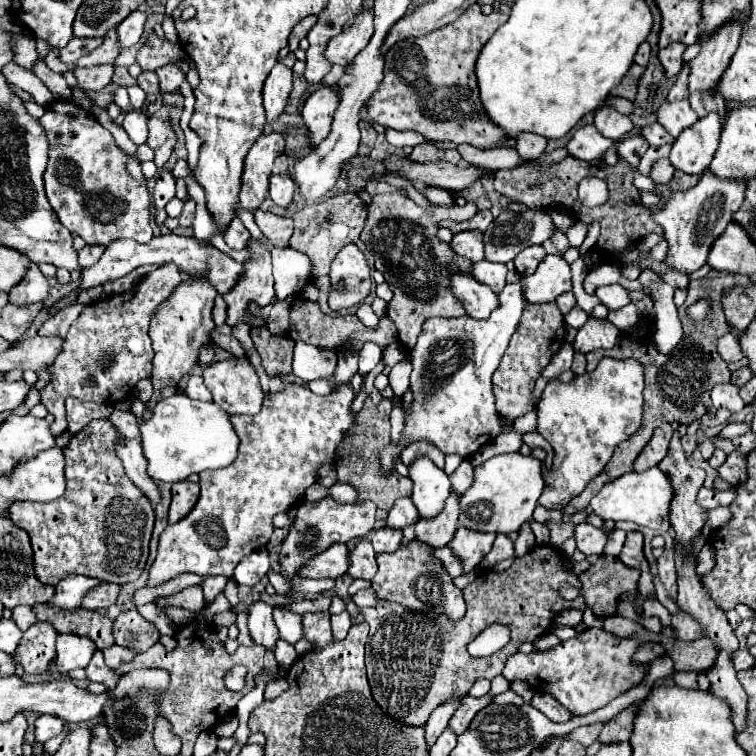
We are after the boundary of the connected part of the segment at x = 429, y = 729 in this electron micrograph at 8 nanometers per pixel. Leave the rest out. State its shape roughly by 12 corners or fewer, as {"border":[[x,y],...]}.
{"border":[[450,700],[432,712],[424,726],[426,748],[448,726],[450,716],[460,700]]}

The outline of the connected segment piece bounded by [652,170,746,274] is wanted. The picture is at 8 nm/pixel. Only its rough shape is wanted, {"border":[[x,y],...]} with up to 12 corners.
{"border":[[708,170],[652,212],[668,242],[664,264],[690,274],[746,192]]}

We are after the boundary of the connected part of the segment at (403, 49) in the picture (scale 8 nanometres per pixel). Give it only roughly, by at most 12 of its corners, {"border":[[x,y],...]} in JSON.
{"border":[[472,4],[394,44],[370,122],[490,146],[476,52],[508,20]]}

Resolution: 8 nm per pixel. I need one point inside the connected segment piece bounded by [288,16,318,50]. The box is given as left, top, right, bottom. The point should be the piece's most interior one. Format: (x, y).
(303, 27)

